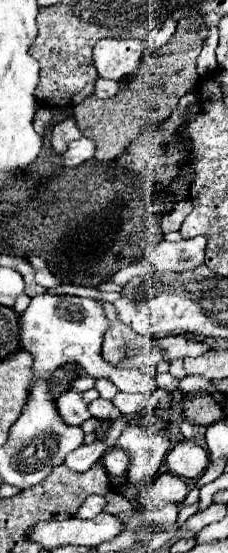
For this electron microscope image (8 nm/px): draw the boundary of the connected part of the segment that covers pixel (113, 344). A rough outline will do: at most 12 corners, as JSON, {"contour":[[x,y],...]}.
{"contour":[[103,303],[110,328],[102,356],[118,368],[200,356],[208,344],[168,336],[148,340],[120,324],[114,304]]}

